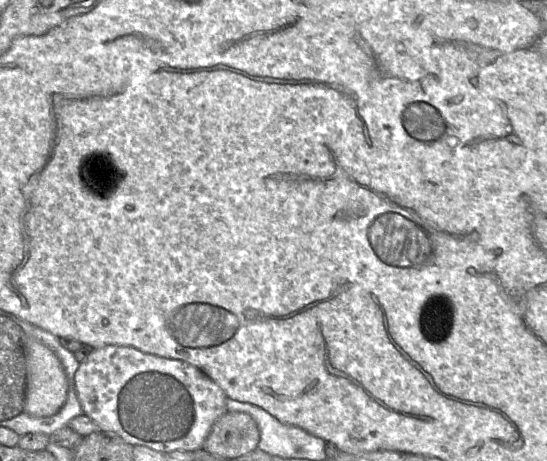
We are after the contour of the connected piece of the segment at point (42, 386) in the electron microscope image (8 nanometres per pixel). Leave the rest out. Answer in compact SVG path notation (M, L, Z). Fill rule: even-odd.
M23 337L26 361L26 391L23 412L34 417L55 415L65 404L68 381L64 368L56 354L47 346L31 338Z

